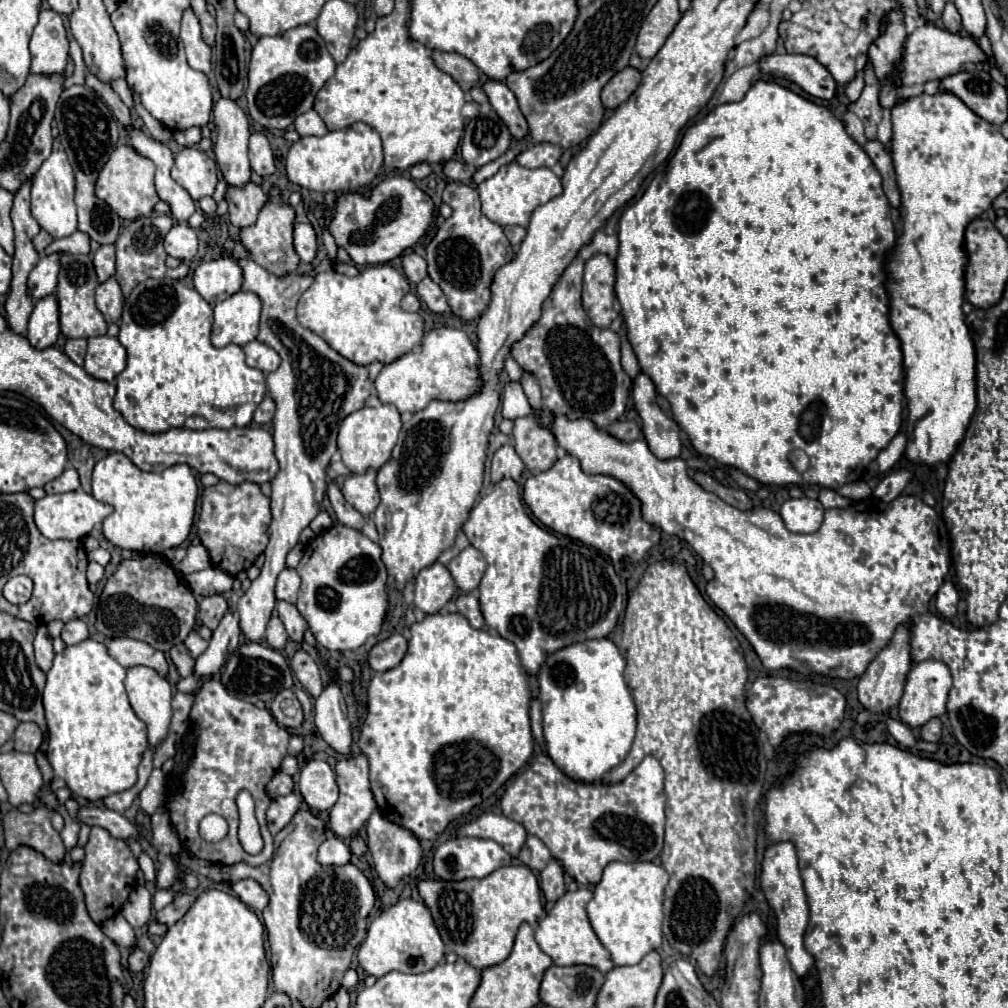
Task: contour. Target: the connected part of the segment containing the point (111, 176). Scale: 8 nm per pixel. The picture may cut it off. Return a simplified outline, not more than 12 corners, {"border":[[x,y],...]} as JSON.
{"border":[[122,144],[96,196],[124,220],[152,214],[160,196],[148,158]]}

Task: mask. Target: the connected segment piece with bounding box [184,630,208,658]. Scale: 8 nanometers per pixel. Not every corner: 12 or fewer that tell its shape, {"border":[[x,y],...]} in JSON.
{"border":[[196,630],[184,640],[194,658],[206,650],[208,642]]}

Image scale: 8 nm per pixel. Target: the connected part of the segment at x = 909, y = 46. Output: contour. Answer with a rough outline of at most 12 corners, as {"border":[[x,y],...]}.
{"border":[[926,24],[904,44],[898,84],[926,84],[986,64],[970,34]]}

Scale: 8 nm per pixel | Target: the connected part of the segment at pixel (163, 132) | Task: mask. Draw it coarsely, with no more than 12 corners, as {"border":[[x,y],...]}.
{"border":[[132,90],[134,110],[144,120],[152,138],[172,140],[172,132],[146,112]]}

